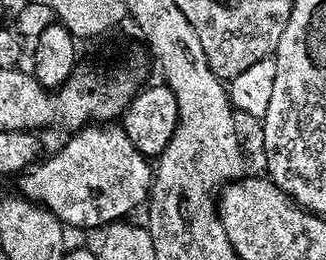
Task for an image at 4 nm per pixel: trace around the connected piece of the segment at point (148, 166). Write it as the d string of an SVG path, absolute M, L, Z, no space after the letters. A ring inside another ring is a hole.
M92 125L73 136L59 155L39 162L21 176L21 194L47 207L67 228L94 231L125 220L137 207L147 206L156 182L151 160L132 145L118 125Z

